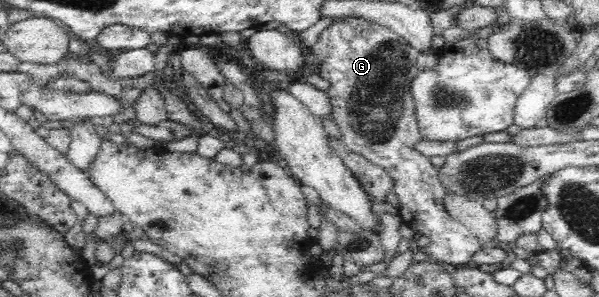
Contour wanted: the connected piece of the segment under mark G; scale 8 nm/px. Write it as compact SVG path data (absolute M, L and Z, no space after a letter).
M362 17L334 21L311 47L320 61L315 71L330 81L328 100L342 142L352 152L364 156L393 179L391 192L399 198L398 216L415 232L430 237L423 254L451 266L471 265L473 255L484 244L444 208L444 189L439 168L417 150L422 135L417 125L417 103L412 84L417 79L418 50L386 26Z

